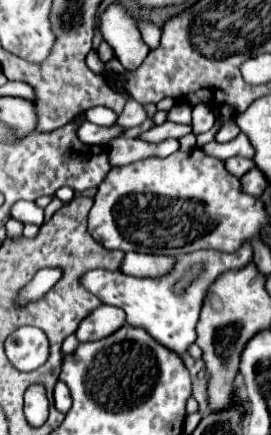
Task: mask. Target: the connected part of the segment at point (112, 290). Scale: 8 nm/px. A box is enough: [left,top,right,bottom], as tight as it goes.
[81,243,253,353]

